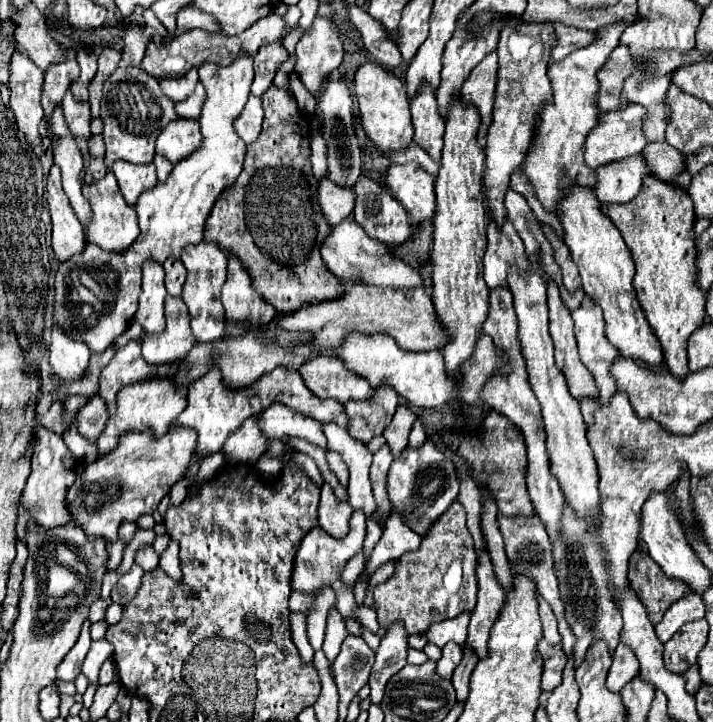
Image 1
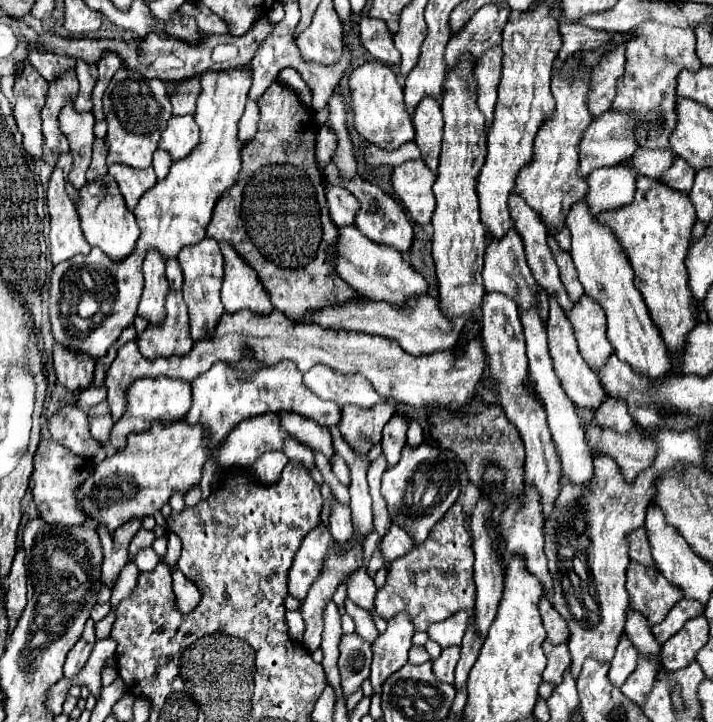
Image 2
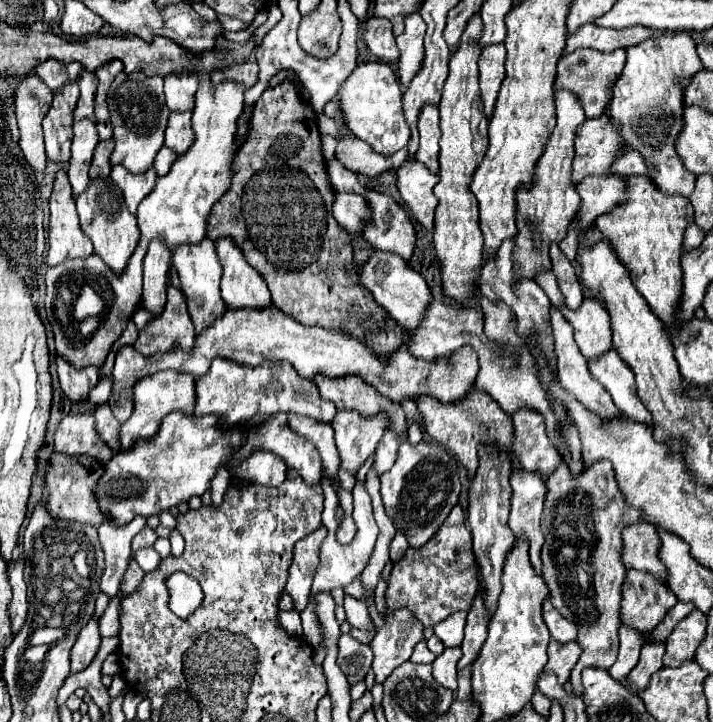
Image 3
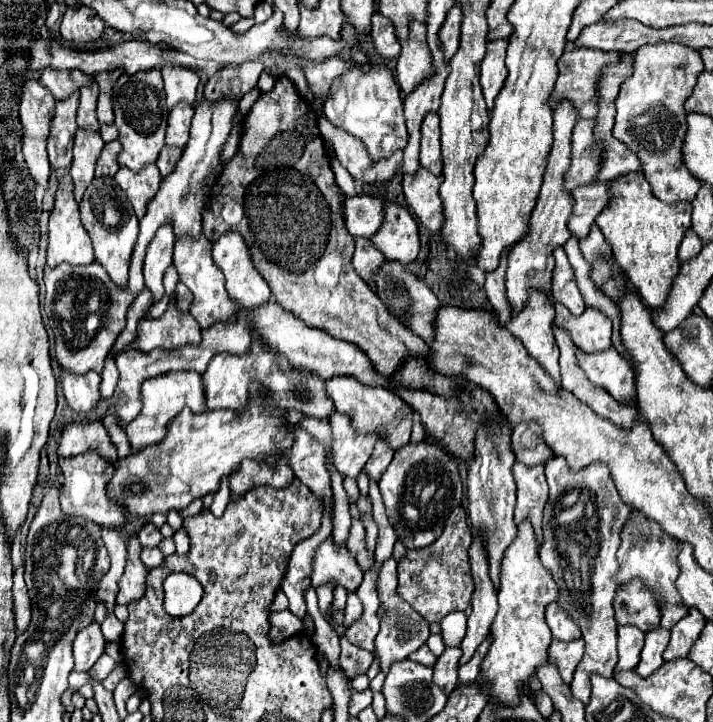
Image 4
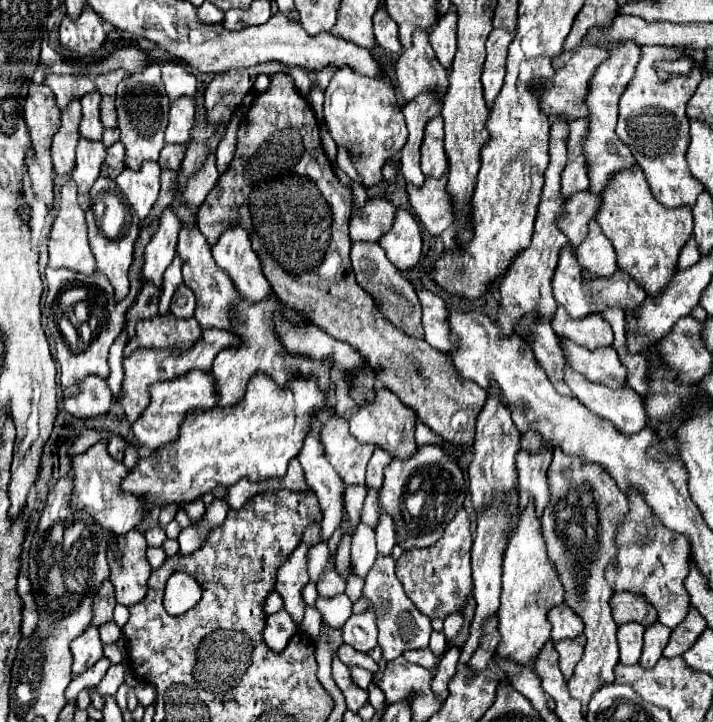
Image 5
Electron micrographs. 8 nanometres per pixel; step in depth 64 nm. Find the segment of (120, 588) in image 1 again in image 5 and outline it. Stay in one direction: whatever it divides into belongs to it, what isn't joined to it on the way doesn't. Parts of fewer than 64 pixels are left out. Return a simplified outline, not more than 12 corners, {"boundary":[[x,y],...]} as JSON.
{"boundary":[[112,620],[100,626],[104,644],[118,642],[122,628]]}

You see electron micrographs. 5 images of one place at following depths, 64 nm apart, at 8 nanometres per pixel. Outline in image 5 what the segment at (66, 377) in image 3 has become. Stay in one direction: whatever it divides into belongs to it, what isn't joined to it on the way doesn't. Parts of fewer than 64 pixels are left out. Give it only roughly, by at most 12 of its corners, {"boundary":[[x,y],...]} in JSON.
{"boundary":[[104,378],[78,382],[78,394],[64,398],[76,418],[110,410],[112,394]]}

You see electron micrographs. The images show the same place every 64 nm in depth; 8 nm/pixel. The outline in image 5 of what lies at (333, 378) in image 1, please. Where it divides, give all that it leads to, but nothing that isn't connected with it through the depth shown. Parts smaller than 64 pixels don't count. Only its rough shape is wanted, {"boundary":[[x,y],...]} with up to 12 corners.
{"boundary":[[336,378],[334,412],[350,434],[394,458],[416,450],[416,414],[386,386],[354,406],[350,378]]}

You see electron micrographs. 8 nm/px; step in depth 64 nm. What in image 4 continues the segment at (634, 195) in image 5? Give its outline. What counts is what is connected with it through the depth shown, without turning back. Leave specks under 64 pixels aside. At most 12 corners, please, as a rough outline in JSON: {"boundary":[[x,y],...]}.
{"boundary":[[644,174],[614,180],[596,218],[640,298],[662,310],[690,202]]}

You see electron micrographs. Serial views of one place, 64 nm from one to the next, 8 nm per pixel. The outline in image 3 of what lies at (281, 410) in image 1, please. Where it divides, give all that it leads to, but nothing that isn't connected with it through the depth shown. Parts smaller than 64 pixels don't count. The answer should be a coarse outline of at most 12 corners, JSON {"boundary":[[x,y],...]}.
{"boundary":[[288,414],[288,426],[318,448],[326,472],[336,478],[340,462],[332,426]]}

